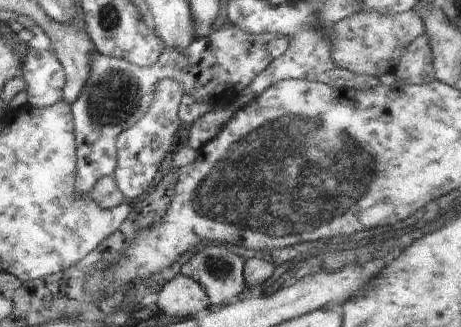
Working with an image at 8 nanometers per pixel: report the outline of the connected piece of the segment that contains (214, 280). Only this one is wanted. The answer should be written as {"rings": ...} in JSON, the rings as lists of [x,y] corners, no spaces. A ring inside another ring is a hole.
{"rings":[[[208,242],[182,265],[180,272],[196,280],[206,291],[211,307],[216,308],[229,303],[230,299],[243,292],[246,282],[243,275],[244,262],[245,258],[228,250],[227,244]]]}

